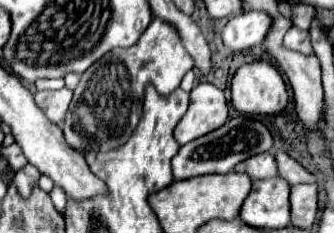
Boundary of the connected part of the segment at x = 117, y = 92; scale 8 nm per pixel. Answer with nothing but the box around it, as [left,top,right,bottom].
[61,19,193,153]

